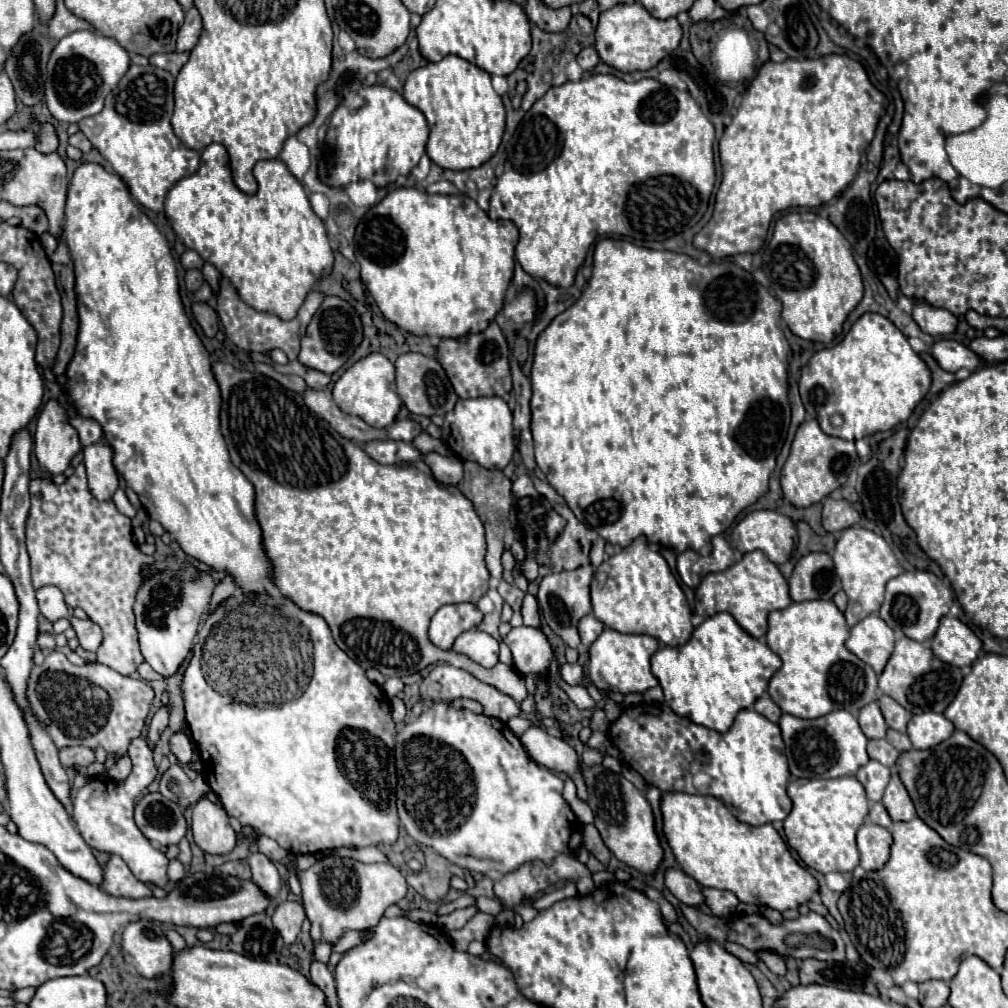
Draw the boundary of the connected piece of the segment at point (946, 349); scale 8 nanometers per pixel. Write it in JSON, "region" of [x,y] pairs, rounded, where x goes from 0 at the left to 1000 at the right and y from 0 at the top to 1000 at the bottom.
{"region":[[[936,336],[936,338],[928,340],[924,344],[924,352],[928,352],[930,360],[938,368],[943,368],[943,370],[947,370],[947,368],[951,368],[955,364],[961,366],[961,368],[967,368],[973,362],[977,362],[977,358],[971,352],[967,352],[961,344],[949,340],[945,336],[939,336],[939,338]]]}

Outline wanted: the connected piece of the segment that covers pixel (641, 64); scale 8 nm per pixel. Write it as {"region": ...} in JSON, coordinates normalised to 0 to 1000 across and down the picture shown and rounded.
{"region":[[[634,1],[614,3],[598,11],[590,29],[590,47],[596,61],[618,72],[640,70],[650,66],[658,57],[662,57],[668,49],[674,47],[674,41],[676,41],[674,21],[670,17],[660,21],[650,19]]]}

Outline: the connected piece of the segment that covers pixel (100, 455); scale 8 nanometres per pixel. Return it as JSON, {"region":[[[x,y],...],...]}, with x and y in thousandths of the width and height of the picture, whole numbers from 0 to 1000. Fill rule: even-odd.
{"region":[[[92,439],[88,443],[82,443],[82,459],[86,465],[90,491],[98,497],[110,495],[114,485],[118,483],[118,473],[110,459],[110,443],[106,443],[104,439]]]}

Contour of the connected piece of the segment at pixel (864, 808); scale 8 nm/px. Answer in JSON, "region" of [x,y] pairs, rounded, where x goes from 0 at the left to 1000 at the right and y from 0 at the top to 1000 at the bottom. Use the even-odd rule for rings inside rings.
{"region":[[[848,771],[787,773],[781,779],[781,789],[787,795],[787,803],[779,813],[779,830],[795,854],[816,868],[824,864],[846,864],[852,858],[848,826],[860,814],[862,805],[856,779]]]}

